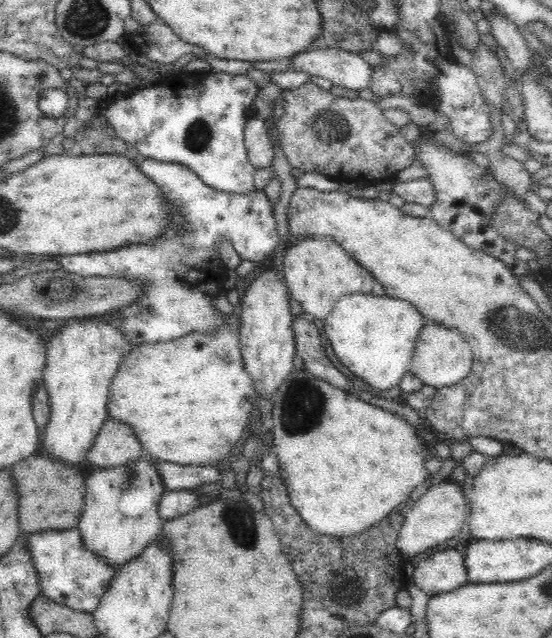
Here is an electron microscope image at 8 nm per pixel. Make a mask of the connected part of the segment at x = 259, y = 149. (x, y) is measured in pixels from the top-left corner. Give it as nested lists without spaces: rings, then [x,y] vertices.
[[[249,112],[243,129],[243,137],[247,159],[256,169],[272,167],[273,150],[269,145],[265,129],[264,120],[255,112]]]

